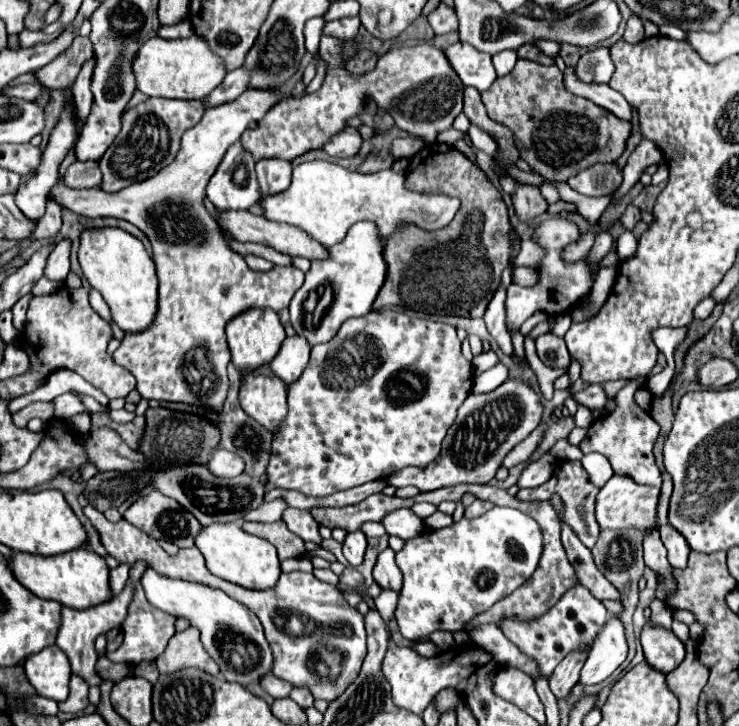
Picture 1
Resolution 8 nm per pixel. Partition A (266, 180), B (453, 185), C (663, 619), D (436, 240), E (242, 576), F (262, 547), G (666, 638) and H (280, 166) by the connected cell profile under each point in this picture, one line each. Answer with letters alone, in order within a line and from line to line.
A H
B D
C
E F
G

